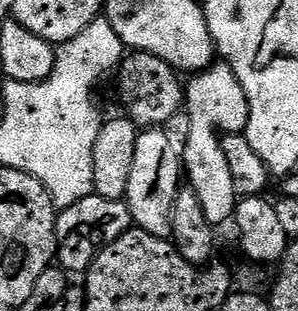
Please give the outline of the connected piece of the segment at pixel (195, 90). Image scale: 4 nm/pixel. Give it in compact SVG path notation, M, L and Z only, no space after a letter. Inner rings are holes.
M225 61L215 62L205 71L197 72L191 79L194 80L191 83L187 82L184 87L184 115L190 118L190 132L186 135L186 148L181 148L180 151L180 158L184 164L184 175L188 180L188 186L196 193L200 209L204 209L204 217L208 217L210 224L219 225L218 223L226 222L229 224L233 220L235 204L238 203L240 196L234 190L234 178L228 170L228 161L222 152L220 133L245 132L250 116L248 97L244 97L244 89L240 81Z

